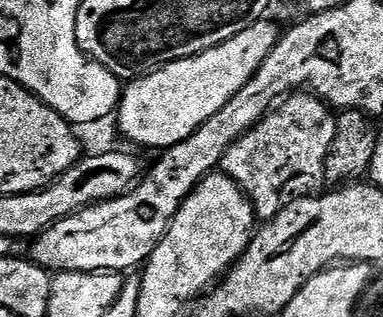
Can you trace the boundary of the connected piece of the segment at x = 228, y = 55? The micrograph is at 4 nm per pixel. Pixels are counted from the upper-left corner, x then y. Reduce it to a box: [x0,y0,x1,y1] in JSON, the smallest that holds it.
[119,19,279,149]

